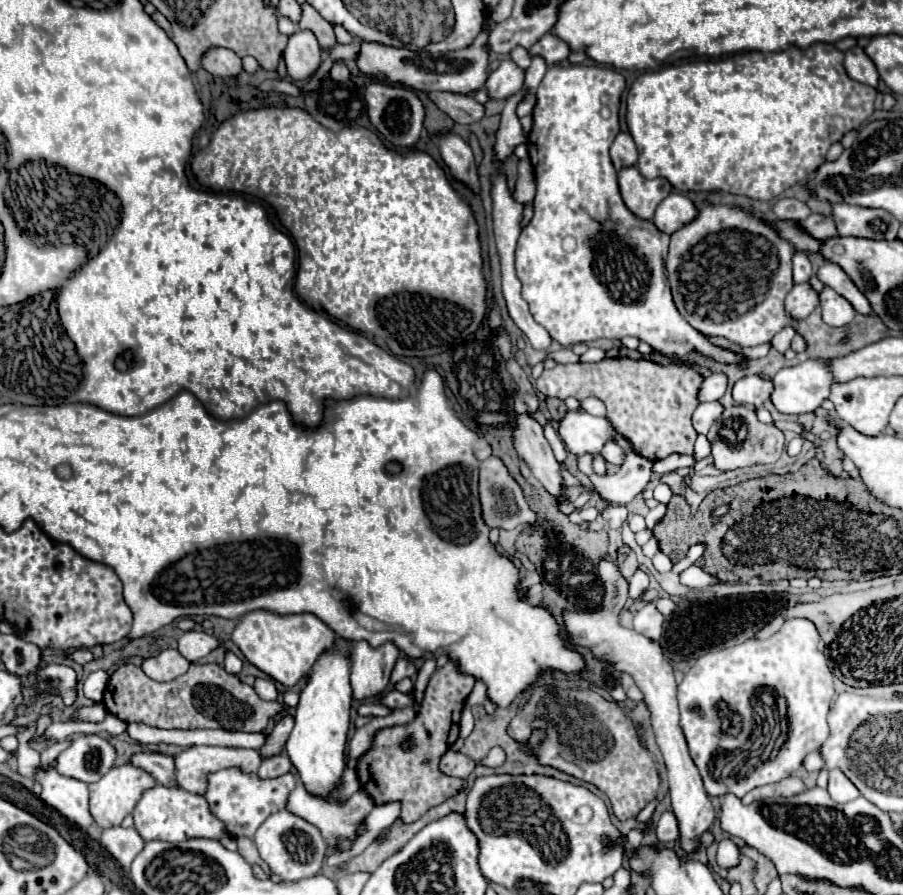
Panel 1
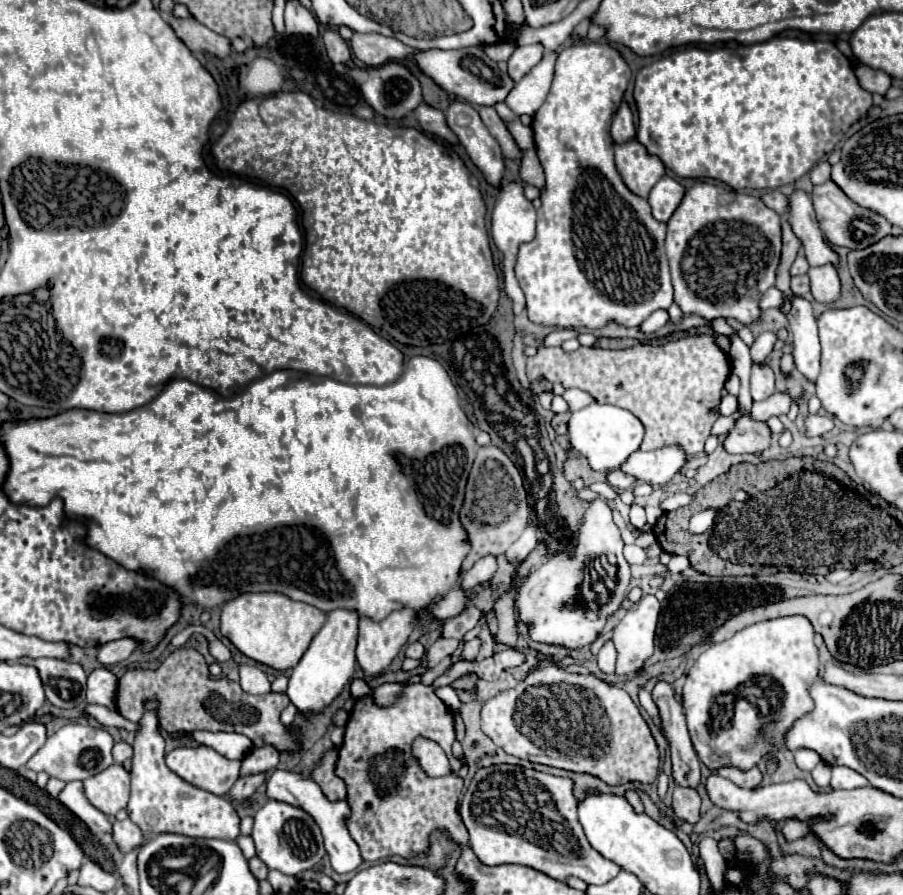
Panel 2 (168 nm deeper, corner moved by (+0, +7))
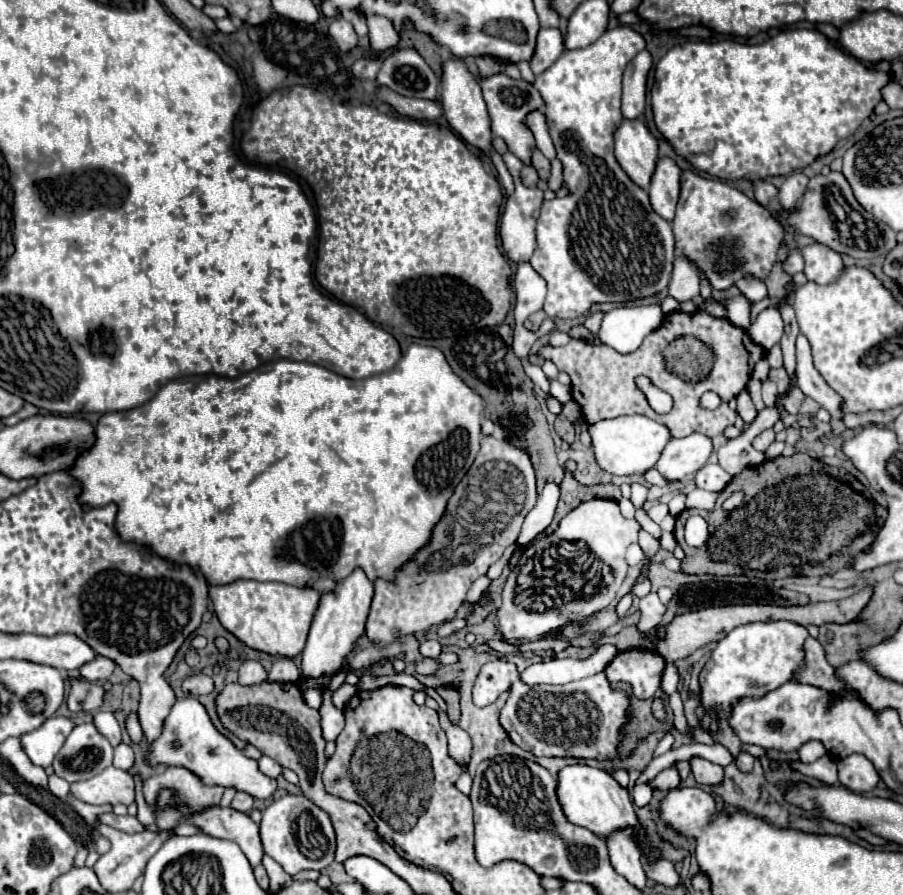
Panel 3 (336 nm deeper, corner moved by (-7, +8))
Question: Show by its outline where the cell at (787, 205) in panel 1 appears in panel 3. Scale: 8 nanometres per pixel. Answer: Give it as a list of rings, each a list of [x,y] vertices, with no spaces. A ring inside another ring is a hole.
[[[764,180],[756,182],[756,200],[762,206],[768,206],[776,198],[778,198],[778,188],[776,186],[772,186],[770,182],[764,182]]]

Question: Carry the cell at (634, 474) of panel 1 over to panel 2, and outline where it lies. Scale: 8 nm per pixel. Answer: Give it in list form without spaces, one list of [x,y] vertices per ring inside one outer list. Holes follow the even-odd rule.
[[[679,445],[661,447],[655,451],[637,451],[621,471],[633,475],[637,481],[645,481],[649,485],[667,485],[687,463],[687,455]]]

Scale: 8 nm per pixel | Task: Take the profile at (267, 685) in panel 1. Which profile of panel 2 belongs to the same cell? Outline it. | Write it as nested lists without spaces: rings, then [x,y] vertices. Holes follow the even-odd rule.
[[[253,665],[239,667],[239,683],[241,683],[241,689],[247,693],[269,693],[271,691],[271,683],[267,681],[265,673]]]

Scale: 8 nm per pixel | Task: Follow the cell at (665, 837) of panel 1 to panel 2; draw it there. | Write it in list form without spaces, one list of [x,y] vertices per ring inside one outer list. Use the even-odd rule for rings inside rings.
[[[675,785],[675,789],[673,789],[673,809],[675,809],[675,815],[679,819],[685,819],[689,823],[697,823],[699,817],[701,817],[699,805],[701,805],[699,793],[693,787]]]

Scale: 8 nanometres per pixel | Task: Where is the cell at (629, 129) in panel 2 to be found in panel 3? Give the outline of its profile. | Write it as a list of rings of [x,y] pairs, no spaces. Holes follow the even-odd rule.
[[[642,50],[624,70],[622,90],[622,116],[624,120],[636,120],[644,112],[646,104],[646,74],[652,66],[648,50]]]

